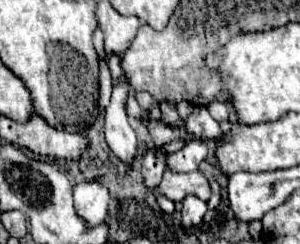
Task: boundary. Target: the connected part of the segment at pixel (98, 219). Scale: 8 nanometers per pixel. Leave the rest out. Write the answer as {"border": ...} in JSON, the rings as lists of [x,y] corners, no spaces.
{"border":[[[99,180],[77,184],[73,188],[73,200],[77,216],[85,222],[85,226],[99,226],[105,220],[109,192]]]}

